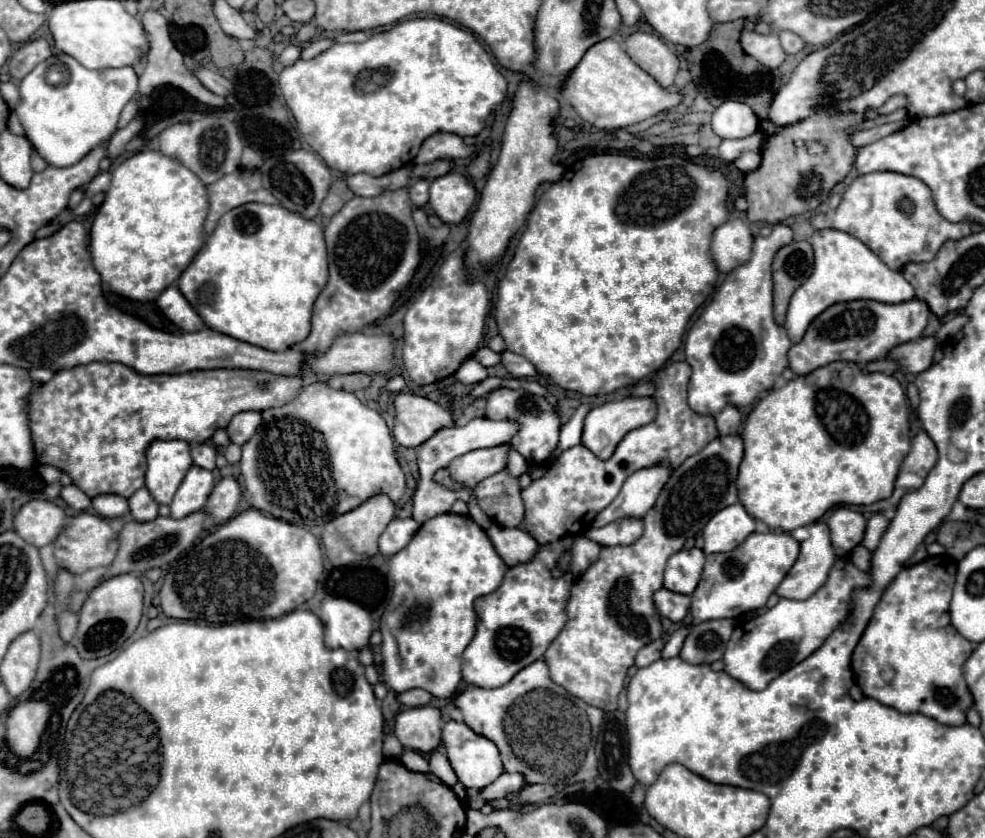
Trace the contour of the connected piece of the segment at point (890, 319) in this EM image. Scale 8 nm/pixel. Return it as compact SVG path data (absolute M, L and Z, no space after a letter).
M911 299L897 305L887 305L879 301L849 301L835 303L817 315L803 339L789 349L789 369L795 375L807 375L817 367L829 365L833 361L853 361L859 365L887 357L891 349L907 341L915 341L923 335L927 325L929 307L921 299Z

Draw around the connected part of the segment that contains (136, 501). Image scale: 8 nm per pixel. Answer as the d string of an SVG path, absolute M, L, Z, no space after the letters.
M141 487L129 497L129 509L131 509L131 515L135 517L135 521L143 523L143 521L153 521L157 517L159 505L151 497L147 487Z

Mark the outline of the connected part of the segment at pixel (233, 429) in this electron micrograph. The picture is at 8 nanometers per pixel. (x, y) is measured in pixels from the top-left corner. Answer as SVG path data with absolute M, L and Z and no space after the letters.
M257 411L237 413L237 415L229 421L229 425L227 425L227 435L229 435L229 439L231 439L233 443L237 443L237 445L247 443L247 441L253 437L253 433L257 431L259 421L261 421L261 413L257 413Z

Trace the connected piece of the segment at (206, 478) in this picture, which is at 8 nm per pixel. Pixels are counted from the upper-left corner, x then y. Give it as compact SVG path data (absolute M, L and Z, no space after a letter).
M193 465L187 471L181 487L177 489L177 493L175 493L175 497L169 505L171 507L171 517L181 519L181 517L187 517L187 515L203 509L211 489L213 489L213 483L215 481L213 481L211 471Z

